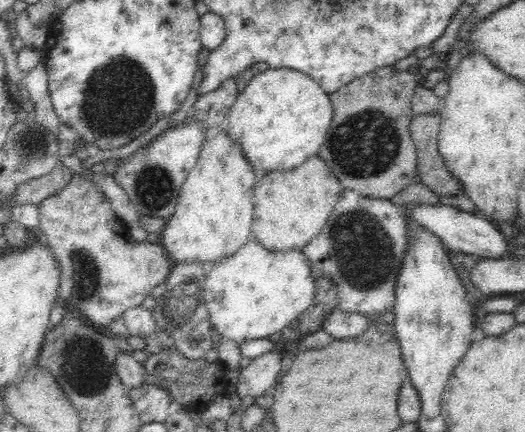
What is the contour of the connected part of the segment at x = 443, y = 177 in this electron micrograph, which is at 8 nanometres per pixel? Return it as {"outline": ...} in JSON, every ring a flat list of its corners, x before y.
{"outline":[[441,113,413,116,409,131,417,152,418,182,428,187,441,201,450,202,452,197,462,195,462,188,460,181,446,171,444,159,436,149,440,125]]}

